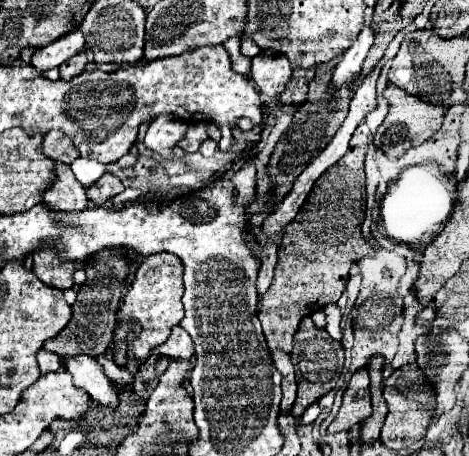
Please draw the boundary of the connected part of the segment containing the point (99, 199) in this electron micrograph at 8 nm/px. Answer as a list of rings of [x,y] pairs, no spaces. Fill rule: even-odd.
[[[104,173],[92,187],[86,189],[86,197],[96,205],[108,205],[122,191],[124,191],[122,181],[112,173]]]

